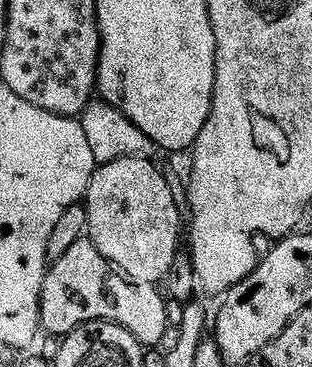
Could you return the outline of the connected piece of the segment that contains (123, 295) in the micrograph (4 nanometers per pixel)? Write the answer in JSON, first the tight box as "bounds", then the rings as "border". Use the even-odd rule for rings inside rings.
{"bounds":[41,236,169,348],"border":[[[86,236],[48,267],[41,293],[41,325],[46,335],[64,336],[88,322],[114,322],[135,335],[142,347],[157,348],[169,330],[167,298],[159,291],[129,281]]]}

